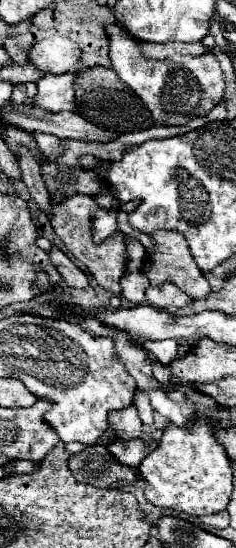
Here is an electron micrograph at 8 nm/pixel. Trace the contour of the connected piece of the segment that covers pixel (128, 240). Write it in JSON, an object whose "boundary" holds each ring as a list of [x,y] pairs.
{"boundary":[[[124,234],[124,241],[126,243],[126,255],[128,255],[128,265],[126,265],[126,271],[134,269],[134,271],[140,271],[142,267],[142,257],[146,255],[146,249],[135,238],[132,238]]]}

